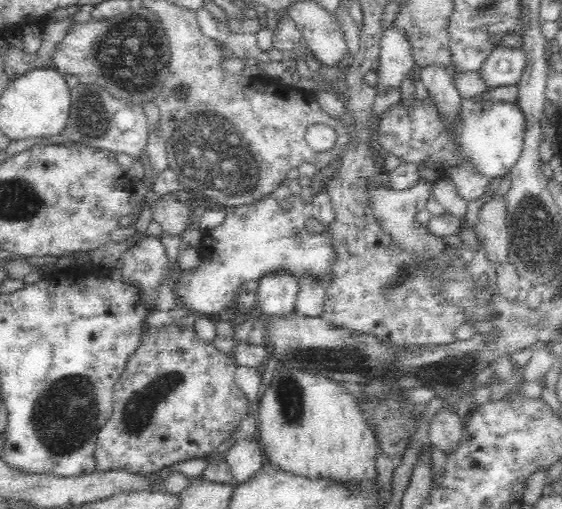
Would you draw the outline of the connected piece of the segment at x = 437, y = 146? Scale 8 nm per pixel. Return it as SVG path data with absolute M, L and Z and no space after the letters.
M477 96L464 98L462 100L462 124L456 128L447 126L439 117L434 108L431 98L416 100L416 107L408 110L403 109L400 103L392 105L388 111L379 116L377 142L387 153L392 153L400 158L401 162L413 162L422 164L422 162L431 162L438 168L442 161L450 161L454 165L464 166L468 161L474 163L474 170L482 176L492 179L500 178L516 164L520 158L524 146L524 136L526 136L526 115L522 107L516 100L511 101L488 101L479 100Z

